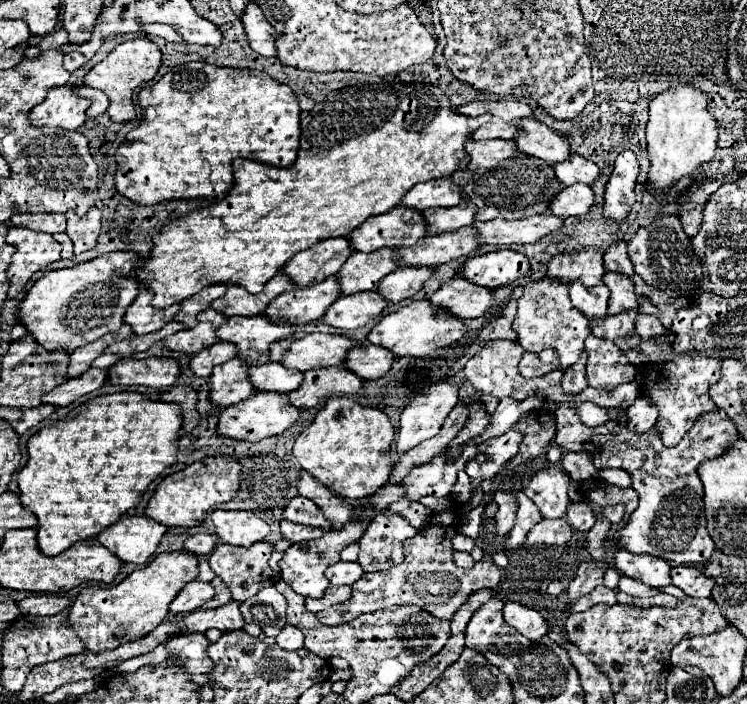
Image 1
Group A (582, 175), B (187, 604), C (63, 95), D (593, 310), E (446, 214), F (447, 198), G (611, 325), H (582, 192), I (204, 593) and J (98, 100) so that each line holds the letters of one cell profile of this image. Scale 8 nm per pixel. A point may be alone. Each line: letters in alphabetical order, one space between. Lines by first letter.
A
B I
C
D
E
F
G
H
J

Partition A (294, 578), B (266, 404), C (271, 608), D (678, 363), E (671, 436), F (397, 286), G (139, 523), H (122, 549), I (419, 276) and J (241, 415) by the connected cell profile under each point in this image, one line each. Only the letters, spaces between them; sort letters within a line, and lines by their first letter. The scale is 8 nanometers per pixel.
A
B J
C
D E
F I
G H

